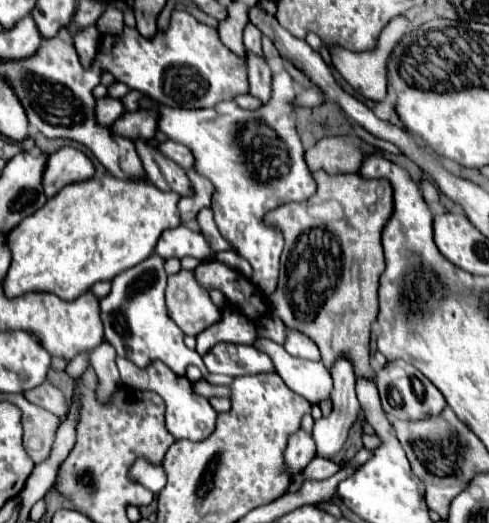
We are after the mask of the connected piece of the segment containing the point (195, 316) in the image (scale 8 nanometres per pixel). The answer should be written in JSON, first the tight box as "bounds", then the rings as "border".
{"bounds":[165,270,222,336],"border":[[[180,270],[168,276],[165,301],[170,318],[188,336],[198,336],[222,318],[222,310],[210,300],[208,292],[196,284],[192,270]]]}

